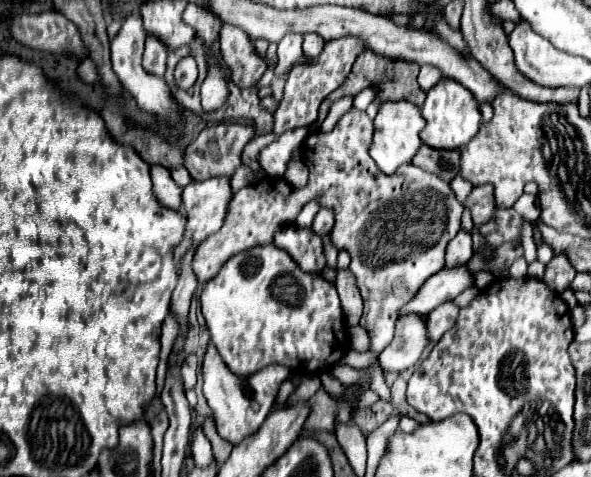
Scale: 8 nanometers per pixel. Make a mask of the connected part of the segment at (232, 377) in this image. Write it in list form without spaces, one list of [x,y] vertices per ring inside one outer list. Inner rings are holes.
[[[210,344],[204,356],[204,396],[212,410],[216,432],[220,434],[220,438],[228,440],[230,444],[238,444],[246,436],[254,434],[266,420],[274,404],[274,394],[278,393],[281,384],[288,379],[290,373],[290,369],[285,366],[270,365],[253,375],[240,378],[234,372],[230,372],[230,368],[226,368],[224,360]]]

